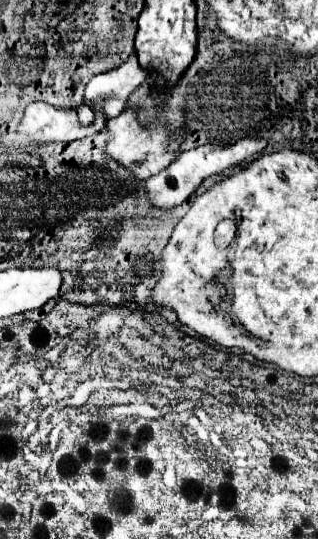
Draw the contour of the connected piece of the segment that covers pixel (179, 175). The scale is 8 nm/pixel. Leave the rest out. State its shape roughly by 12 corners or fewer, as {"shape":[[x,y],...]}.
{"shape":[[267,139],[181,151],[147,179],[151,205],[173,209],[211,175],[261,153]]}

